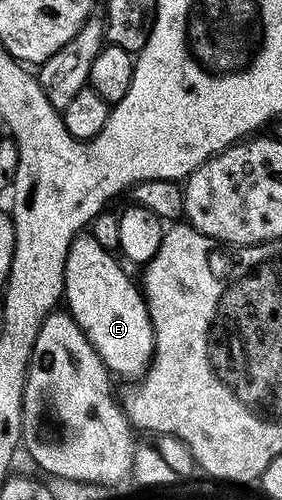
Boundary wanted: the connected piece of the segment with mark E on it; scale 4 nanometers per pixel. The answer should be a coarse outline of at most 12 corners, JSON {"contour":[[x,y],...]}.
{"contour":[[75,237],[64,305],[111,374],[154,358],[141,288]]}

